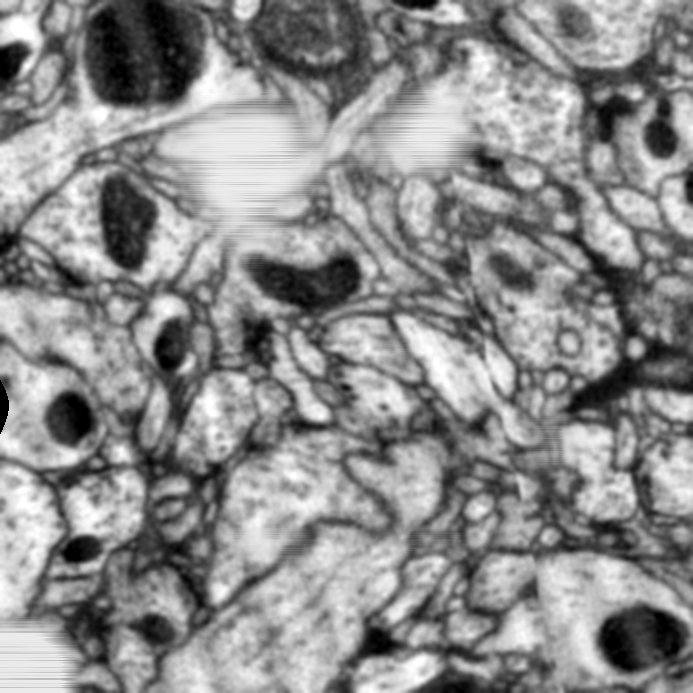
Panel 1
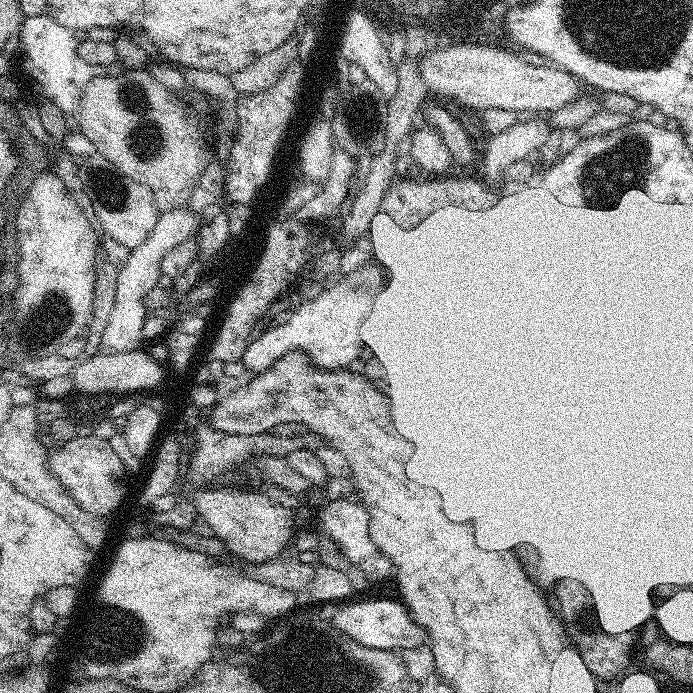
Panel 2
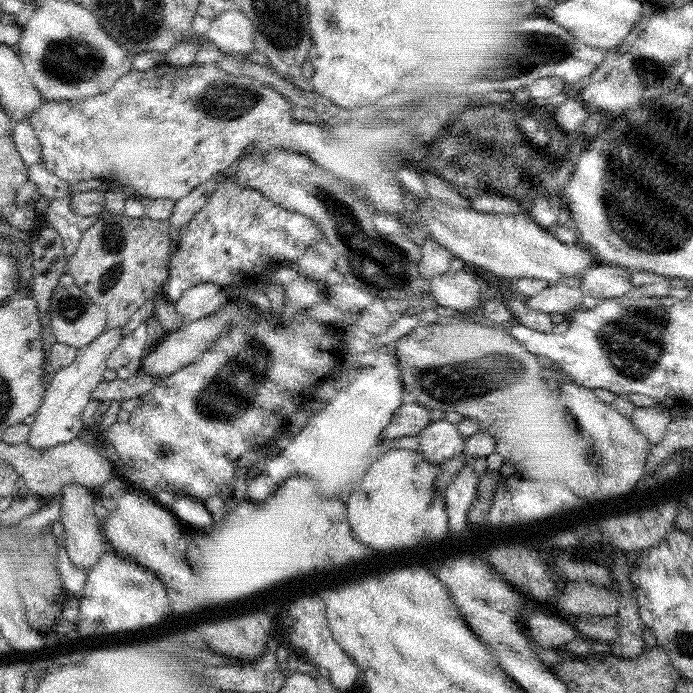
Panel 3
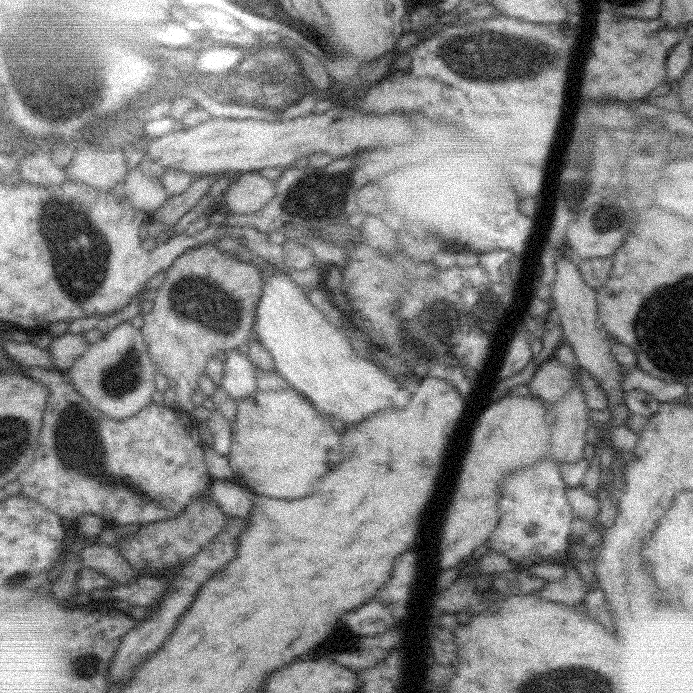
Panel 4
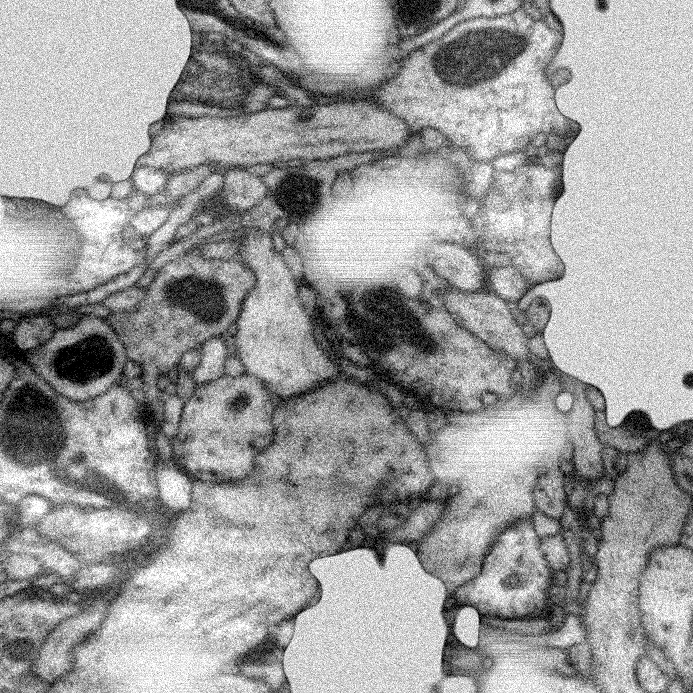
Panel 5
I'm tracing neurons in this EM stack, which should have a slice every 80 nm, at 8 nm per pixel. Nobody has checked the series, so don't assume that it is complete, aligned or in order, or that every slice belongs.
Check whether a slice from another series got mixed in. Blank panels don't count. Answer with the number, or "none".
none

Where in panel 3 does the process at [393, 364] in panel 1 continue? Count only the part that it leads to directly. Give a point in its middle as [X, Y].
[411, 418]

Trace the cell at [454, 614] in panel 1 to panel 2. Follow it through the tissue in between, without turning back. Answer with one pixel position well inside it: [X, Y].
[285, 572]

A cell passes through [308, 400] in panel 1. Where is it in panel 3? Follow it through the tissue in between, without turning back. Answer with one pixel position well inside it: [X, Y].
[460, 494]

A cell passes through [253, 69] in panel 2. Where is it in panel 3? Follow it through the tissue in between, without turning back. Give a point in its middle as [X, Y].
[184, 211]

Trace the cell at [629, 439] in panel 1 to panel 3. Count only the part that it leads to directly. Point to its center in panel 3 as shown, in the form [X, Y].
[83, 540]

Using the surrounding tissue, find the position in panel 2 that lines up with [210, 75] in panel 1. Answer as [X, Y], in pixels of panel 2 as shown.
[546, 22]

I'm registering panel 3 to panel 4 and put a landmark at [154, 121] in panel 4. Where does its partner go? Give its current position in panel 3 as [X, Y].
[572, 234]

